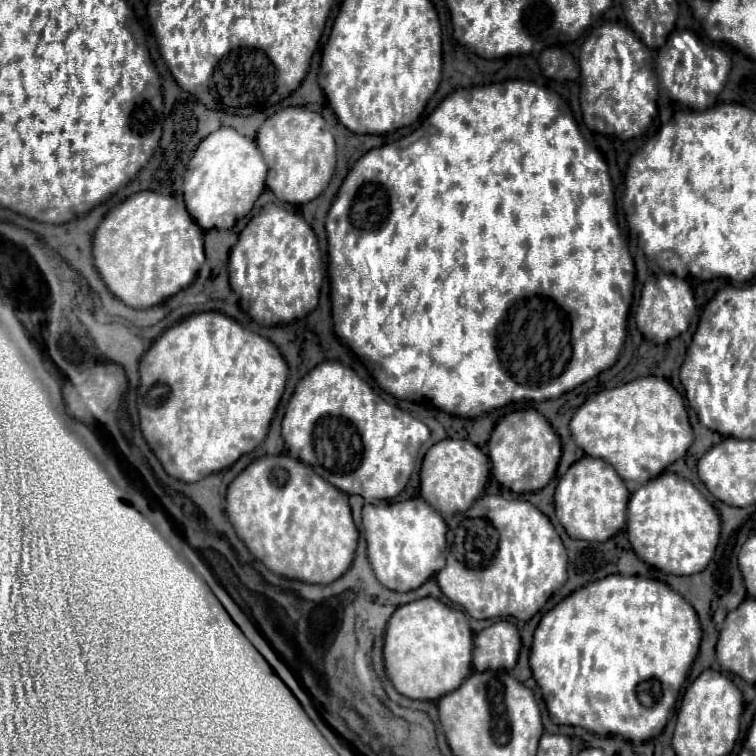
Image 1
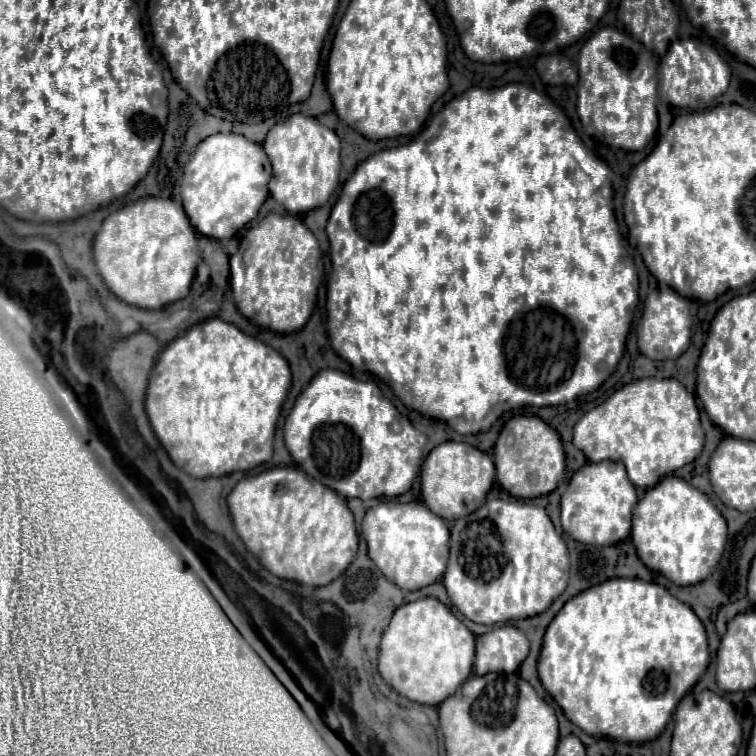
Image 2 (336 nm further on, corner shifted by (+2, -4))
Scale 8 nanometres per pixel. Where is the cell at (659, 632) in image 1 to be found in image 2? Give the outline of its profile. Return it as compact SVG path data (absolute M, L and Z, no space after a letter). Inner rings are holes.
M611 578L603 584L591 586L579 592L577 596L573 596L551 620L551 624L545 630L541 654L539 654L539 680L545 686L545 690L553 696L553 700L563 708L565 716L583 732L591 736L607 736L621 742L651 742L663 732L671 714L675 712L677 702L681 700L681 696L685 696L687 690L695 686L699 676L705 672L707 664L709 664L709 646L707 646L705 628L687 604L677 600L665 586L659 586L655 582L645 582L639 578Z

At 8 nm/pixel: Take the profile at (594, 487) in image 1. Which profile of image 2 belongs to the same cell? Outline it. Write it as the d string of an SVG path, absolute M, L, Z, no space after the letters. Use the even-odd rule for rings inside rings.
M603 460L587 462L579 468L567 492L561 498L561 526L563 530L581 544L591 546L609 546L625 540L631 532L631 510L637 502L637 490L629 482L625 466L621 462Z

